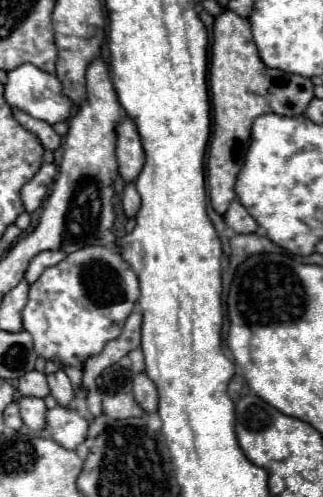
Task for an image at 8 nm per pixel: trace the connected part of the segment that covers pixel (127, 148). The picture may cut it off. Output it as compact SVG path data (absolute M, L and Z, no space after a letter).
M123 116L121 124L117 126L117 160L119 160L119 174L125 182L135 182L139 176L145 156L143 146L137 134L133 120Z

